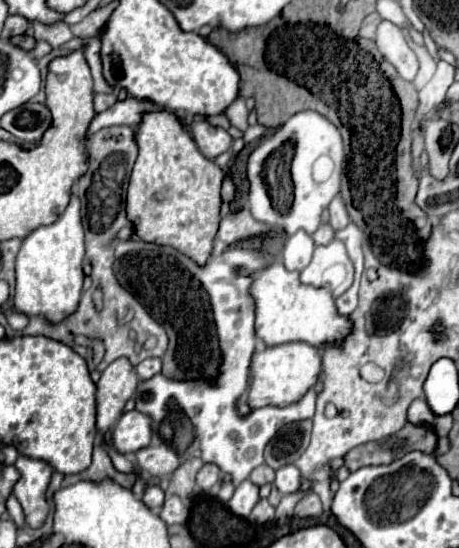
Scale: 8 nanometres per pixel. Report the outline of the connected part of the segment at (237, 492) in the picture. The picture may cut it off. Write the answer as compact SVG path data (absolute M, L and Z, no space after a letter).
M242 481L240 485L236 485L234 489L234 495L228 499L228 507L234 515L238 517L248 517L252 507L258 503L258 487L250 481Z

